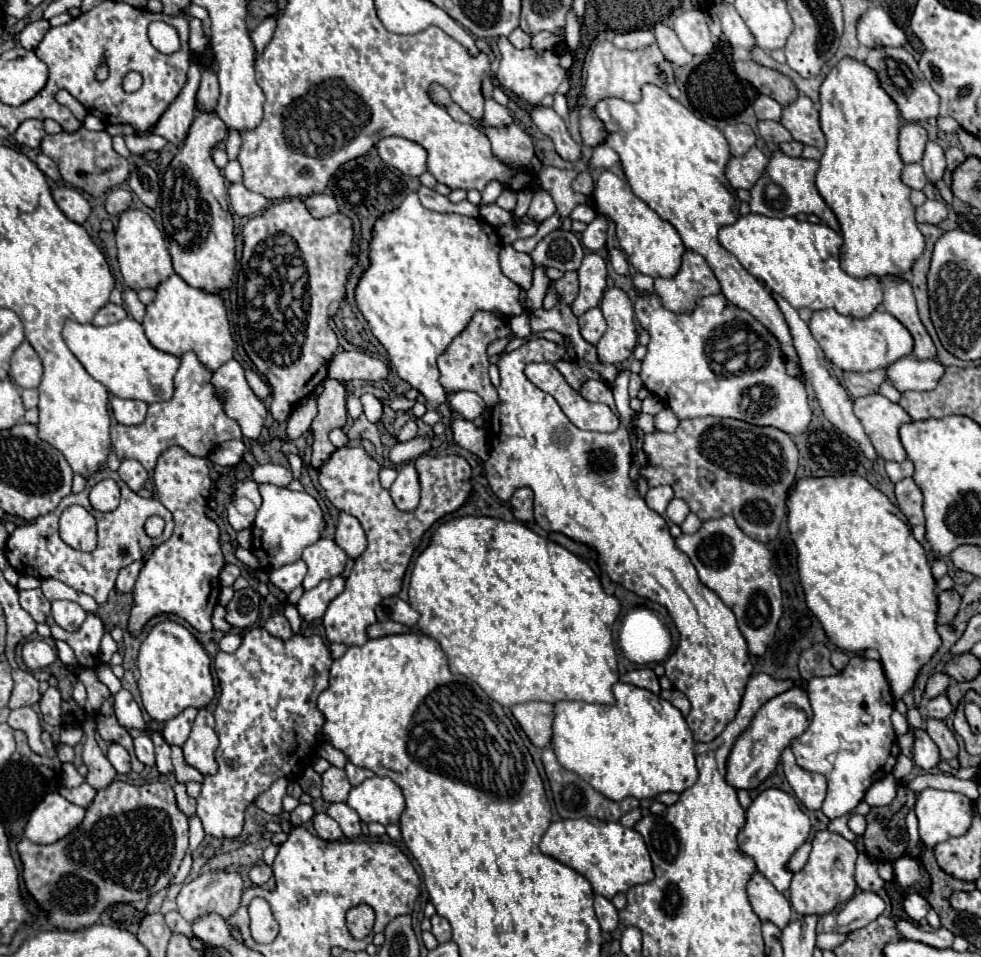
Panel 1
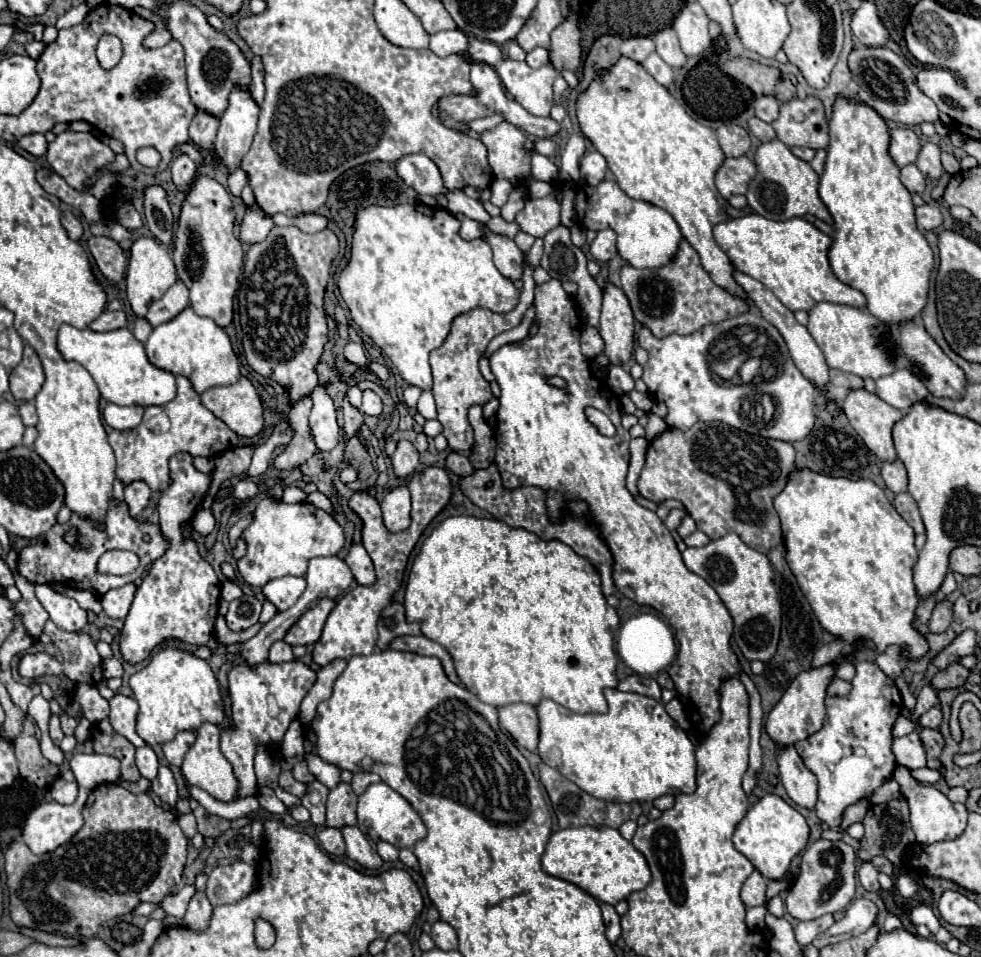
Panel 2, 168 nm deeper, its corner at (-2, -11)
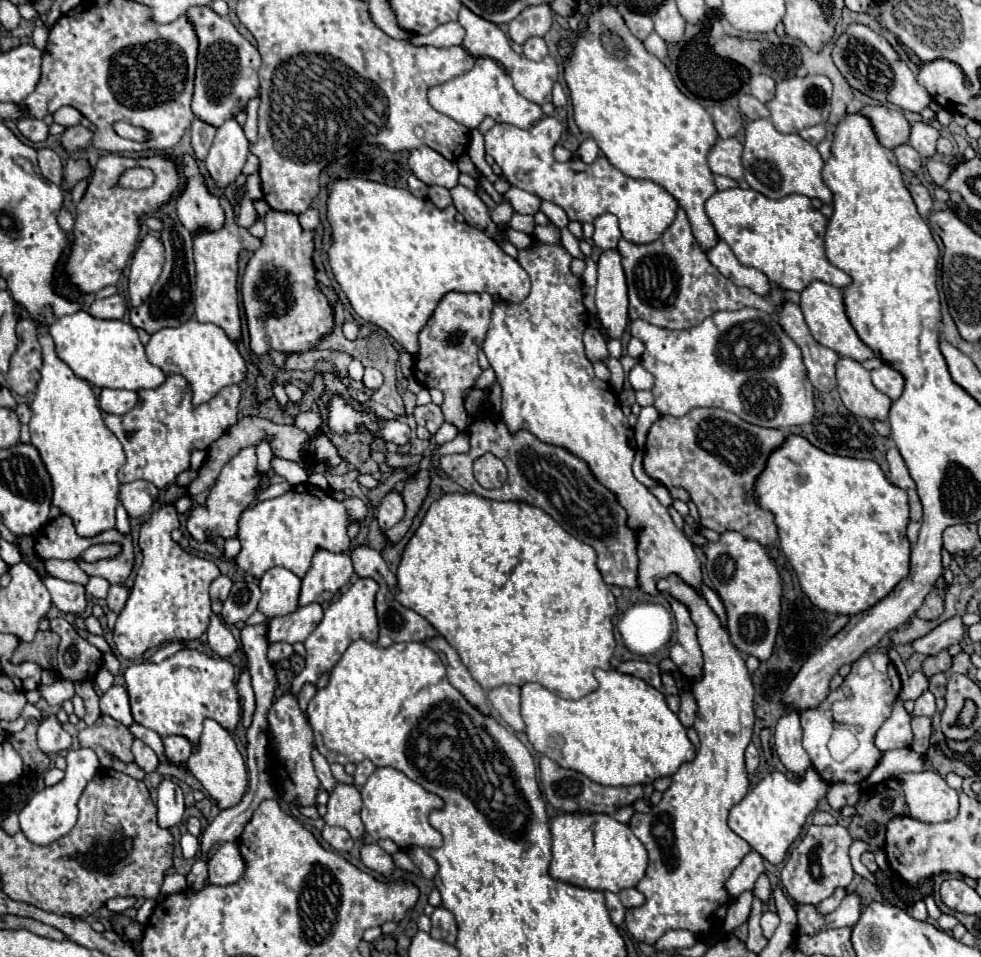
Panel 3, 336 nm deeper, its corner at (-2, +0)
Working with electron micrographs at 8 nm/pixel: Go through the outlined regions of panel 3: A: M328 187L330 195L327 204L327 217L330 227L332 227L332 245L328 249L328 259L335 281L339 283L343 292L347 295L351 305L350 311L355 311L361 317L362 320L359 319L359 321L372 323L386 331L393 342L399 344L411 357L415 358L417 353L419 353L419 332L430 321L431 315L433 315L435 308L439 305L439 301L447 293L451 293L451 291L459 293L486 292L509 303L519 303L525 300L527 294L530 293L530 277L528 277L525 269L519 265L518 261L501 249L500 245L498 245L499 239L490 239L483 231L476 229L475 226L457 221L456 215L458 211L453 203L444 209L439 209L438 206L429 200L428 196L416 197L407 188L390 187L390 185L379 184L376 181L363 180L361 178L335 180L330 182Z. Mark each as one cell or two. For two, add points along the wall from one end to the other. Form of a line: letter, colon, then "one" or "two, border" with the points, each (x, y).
A: one

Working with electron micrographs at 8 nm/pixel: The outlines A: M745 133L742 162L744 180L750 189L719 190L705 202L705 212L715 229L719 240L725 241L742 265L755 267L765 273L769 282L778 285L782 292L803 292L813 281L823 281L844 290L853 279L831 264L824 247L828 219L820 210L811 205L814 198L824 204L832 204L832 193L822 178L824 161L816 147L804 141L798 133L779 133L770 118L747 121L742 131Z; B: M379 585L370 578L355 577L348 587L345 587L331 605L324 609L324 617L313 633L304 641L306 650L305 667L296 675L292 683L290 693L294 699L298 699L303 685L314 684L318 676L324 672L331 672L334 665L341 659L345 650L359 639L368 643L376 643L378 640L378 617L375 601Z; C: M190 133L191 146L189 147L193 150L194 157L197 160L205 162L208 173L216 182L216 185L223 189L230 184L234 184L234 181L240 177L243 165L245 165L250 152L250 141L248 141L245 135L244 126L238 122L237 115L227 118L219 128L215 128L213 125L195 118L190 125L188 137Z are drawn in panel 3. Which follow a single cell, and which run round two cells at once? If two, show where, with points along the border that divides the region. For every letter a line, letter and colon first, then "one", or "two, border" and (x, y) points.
A: two, border (750, 189), (753, 188), (773, 199), (798, 193), (804, 194), (810, 200)
B: one
C: two, border (217, 128), (210, 144), (204, 160)

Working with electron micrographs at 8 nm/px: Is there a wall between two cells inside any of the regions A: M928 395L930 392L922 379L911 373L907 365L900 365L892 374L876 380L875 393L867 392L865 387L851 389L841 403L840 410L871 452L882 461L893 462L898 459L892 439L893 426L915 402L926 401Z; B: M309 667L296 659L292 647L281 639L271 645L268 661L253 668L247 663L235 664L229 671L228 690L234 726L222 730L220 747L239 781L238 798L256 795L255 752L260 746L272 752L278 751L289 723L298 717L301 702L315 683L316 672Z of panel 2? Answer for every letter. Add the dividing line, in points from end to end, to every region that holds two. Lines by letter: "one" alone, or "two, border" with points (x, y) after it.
A: two, border (873, 393), (889, 404), (904, 412)
B: two, border (296, 659), (280, 661), (278, 663), (267, 661)

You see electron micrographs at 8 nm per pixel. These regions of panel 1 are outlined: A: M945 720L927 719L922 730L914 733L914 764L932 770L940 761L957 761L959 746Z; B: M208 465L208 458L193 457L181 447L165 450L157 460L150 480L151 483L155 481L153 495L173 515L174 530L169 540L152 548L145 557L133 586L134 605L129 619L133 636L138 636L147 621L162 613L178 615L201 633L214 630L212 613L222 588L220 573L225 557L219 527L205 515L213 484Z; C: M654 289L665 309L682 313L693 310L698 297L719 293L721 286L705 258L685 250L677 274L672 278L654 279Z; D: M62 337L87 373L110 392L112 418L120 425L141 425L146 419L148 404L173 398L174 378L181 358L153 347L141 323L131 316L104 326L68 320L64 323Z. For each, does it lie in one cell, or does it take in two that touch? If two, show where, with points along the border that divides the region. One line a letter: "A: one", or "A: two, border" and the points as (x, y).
A: two, border (923, 728), (936, 745), (942, 759)
B: one
C: one
D: two, border (111, 396), (135, 398), (148, 403)

